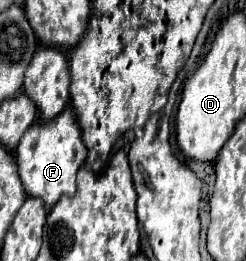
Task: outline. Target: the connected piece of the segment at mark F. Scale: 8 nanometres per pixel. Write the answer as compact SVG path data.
M64 108L52 120L38 120L36 124L32 124L32 128L24 132L16 148L16 162L22 186L28 196L32 194L42 198L46 208L52 208L52 204L56 204L62 194L72 196L72 192L76 192L76 172L84 160L86 146L82 142L80 126L72 108Z

